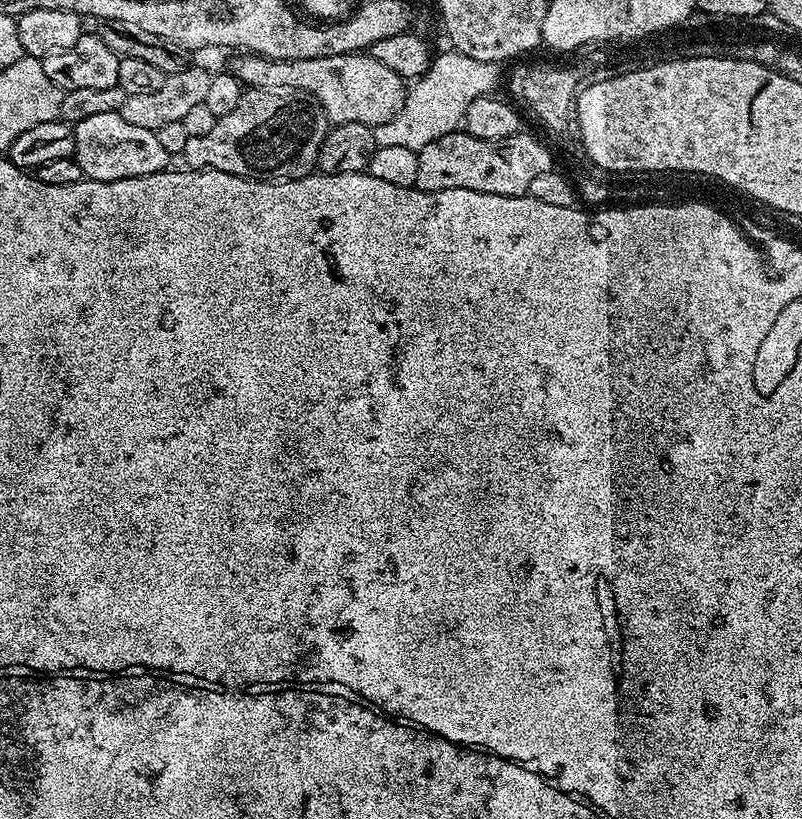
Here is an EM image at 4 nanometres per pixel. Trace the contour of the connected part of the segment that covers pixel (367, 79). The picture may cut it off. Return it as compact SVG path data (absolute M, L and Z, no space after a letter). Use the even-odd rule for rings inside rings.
M240 54L234 71L241 84L248 88L265 88L271 92L295 90L313 96L324 107L333 125L362 122L375 126L394 118L404 101L406 81L390 66L382 66L370 54L338 54L334 58L305 60L271 60L255 54Z

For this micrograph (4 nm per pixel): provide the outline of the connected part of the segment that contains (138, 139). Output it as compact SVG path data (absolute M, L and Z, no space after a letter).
M119 112L94 114L74 125L74 158L85 177L98 182L118 182L122 178L142 178L169 167L168 151L158 142L158 134L133 126Z

